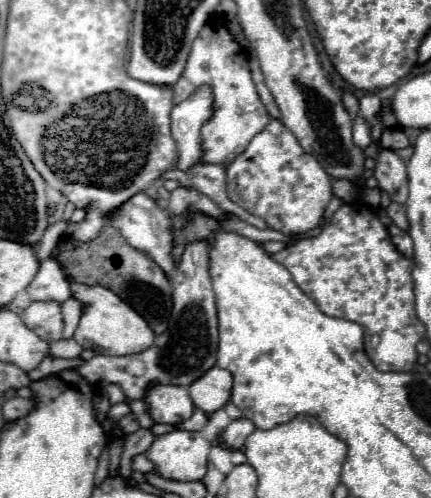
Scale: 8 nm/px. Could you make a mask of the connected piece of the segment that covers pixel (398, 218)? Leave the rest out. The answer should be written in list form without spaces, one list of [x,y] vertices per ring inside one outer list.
[[[391,202],[385,210],[387,210],[387,214],[389,214],[389,218],[393,220],[395,226],[399,226],[399,228],[403,228],[403,230],[409,228],[407,216],[405,216],[405,206],[401,206],[401,204],[397,204],[397,202]]]

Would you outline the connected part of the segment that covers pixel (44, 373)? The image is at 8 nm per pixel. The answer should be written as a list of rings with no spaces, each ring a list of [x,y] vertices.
[[[47,356],[35,370],[31,370],[27,376],[31,380],[41,380],[41,378],[47,378],[51,374],[57,374],[65,368],[77,368],[81,364],[81,360],[61,360],[61,358],[53,358],[53,356]]]

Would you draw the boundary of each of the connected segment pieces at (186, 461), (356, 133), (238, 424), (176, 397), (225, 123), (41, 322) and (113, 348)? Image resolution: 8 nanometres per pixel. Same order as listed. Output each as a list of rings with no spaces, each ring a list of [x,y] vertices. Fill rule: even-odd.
[[[173,430],[157,436],[145,456],[153,462],[159,476],[177,482],[201,480],[207,472],[211,442],[201,432]]]
[[[357,116],[355,122],[353,122],[353,142],[359,146],[359,148],[367,148],[371,144],[371,134],[369,134],[369,124],[363,116]]]
[[[239,418],[239,420],[231,420],[231,424],[225,428],[223,432],[223,442],[231,448],[231,450],[239,450],[245,444],[245,438],[255,430],[253,422],[249,422],[247,418]]]
[[[151,384],[145,392],[145,402],[153,422],[179,424],[193,414],[193,402],[185,386]]]
[[[211,20],[203,26],[201,34],[193,42],[193,50],[189,54],[183,76],[173,86],[175,102],[183,102],[201,82],[209,82],[213,86],[213,94],[217,98],[217,118],[205,126],[205,162],[209,164],[229,164],[245,146],[251,142],[255,134],[259,134],[267,126],[267,110],[261,104],[255,84],[251,80],[247,52],[235,42],[229,30],[221,24],[221,20]]]
[[[31,302],[21,320],[45,342],[57,342],[63,336],[63,316],[59,302]]]
[[[69,280],[69,282],[71,282],[73,298],[83,304],[83,314],[81,314],[79,326],[73,336],[81,348],[93,350],[95,354],[125,356],[125,354],[139,354],[153,344],[155,334],[147,326],[147,322],[131,306],[127,306],[117,294],[113,294],[109,288],[87,286],[75,280]]]

